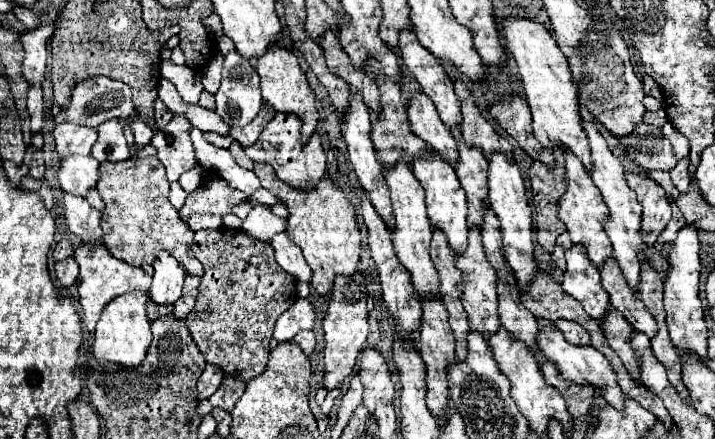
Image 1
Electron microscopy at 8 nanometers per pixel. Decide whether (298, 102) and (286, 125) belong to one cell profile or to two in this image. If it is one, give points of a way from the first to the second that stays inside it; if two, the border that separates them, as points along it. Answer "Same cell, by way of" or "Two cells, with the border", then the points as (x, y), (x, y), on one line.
Two cells, with the border (275, 113), (287, 112), (289, 115), (296, 115), (299, 121), (303, 122), (301, 129), (303, 143), (309, 142), (315, 131)

